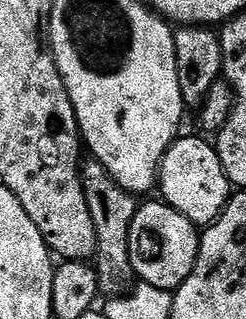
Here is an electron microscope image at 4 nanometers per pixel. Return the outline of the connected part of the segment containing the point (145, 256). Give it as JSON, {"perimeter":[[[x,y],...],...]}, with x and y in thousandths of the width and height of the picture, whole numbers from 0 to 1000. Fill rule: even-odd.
{"perimeter":[[[654,624],[565,639],[537,687],[537,724],[520,737],[520,787],[537,812],[545,865],[581,893],[720,912],[780,862],[805,809],[809,708],[732,674]]]}

